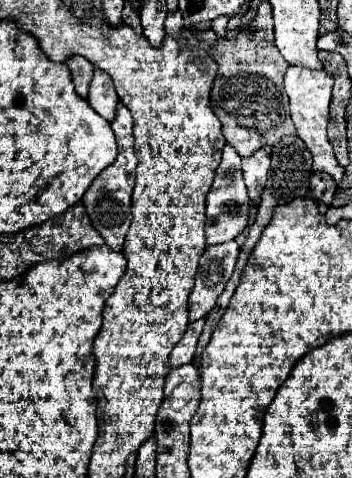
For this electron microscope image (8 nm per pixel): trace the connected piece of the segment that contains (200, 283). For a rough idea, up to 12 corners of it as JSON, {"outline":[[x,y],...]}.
{"outline":[[206,247],[188,299],[190,321],[210,313],[240,247]]}

